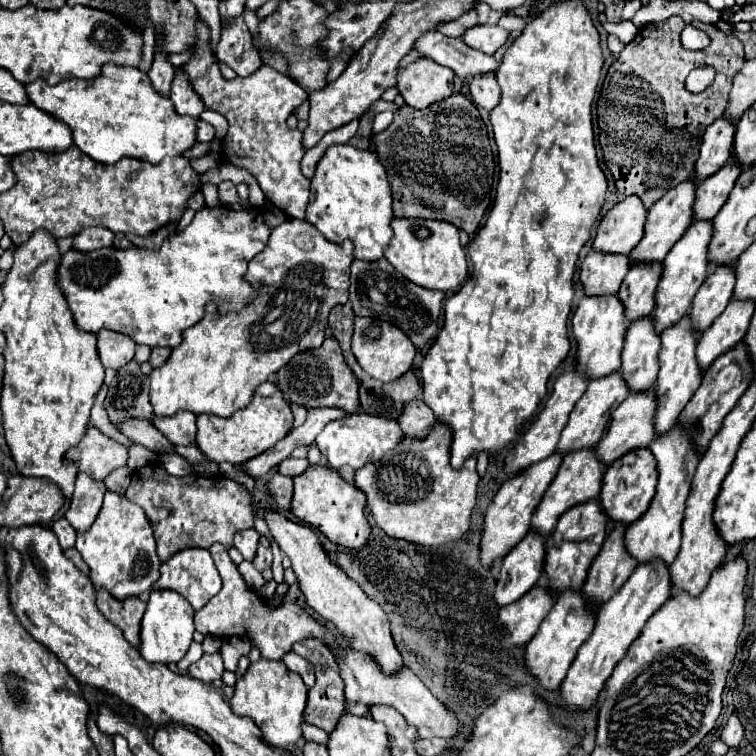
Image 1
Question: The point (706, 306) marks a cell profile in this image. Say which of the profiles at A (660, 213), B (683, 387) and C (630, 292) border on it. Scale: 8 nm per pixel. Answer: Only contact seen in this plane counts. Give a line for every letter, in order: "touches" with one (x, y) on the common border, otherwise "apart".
A: apart
B: touches (691, 326)
C: apart

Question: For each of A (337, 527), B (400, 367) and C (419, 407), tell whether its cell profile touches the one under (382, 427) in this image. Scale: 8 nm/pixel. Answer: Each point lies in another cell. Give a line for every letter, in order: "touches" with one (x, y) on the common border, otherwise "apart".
A: touches (330, 467)
B: apart
C: touches (400, 428)

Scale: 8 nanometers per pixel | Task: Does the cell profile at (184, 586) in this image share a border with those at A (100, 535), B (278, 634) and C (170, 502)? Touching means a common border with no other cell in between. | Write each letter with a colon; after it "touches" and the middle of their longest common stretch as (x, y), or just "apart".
A: touches (158, 577)
B: touches (220, 578)
C: touches (184, 549)

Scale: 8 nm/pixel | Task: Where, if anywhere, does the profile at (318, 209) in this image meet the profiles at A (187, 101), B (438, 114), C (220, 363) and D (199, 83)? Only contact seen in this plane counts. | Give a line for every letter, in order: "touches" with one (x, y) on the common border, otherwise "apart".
A: apart
B: touches (387, 179)
C: touches (329, 240)
D: touches (308, 198)

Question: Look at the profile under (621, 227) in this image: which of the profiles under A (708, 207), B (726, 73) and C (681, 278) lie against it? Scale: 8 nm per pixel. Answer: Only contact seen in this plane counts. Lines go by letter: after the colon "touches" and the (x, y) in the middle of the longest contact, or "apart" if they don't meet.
A: apart
B: touches (639, 199)
C: apart

